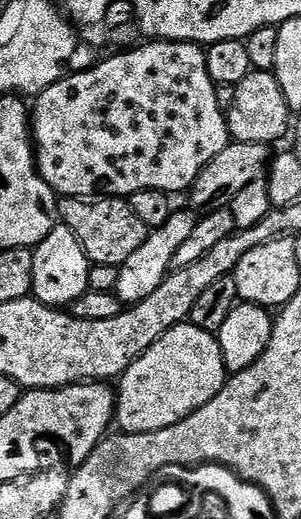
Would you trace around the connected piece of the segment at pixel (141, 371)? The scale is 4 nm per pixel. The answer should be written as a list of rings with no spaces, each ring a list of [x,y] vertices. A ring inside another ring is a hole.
[[[184,322],[168,329],[143,353],[131,363],[116,387],[116,423],[125,434],[152,433],[156,429],[168,429],[168,425],[176,425],[176,421],[184,421],[196,409],[208,405],[216,393],[226,384],[228,372],[226,362],[217,338],[204,329],[196,329],[190,322]]]

